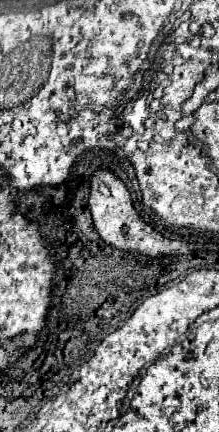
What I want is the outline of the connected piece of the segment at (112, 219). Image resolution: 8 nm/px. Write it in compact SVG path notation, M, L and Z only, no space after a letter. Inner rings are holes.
M97 170L91 178L89 210L91 210L93 224L99 232L99 236L113 248L119 248L119 250L125 250L125 252L139 252L139 254L149 256L149 258L175 255L177 248L179 248L177 242L171 242L169 238L161 236L147 222L141 220L141 216L133 208L133 202L131 202L131 196L129 196L125 184L115 174L111 174L107 170ZM101 183L109 189L107 195L101 193Z

